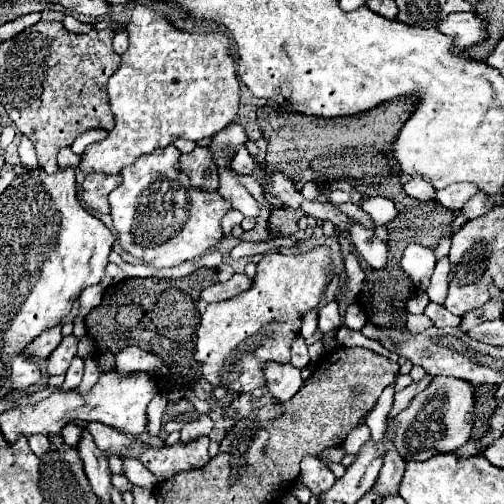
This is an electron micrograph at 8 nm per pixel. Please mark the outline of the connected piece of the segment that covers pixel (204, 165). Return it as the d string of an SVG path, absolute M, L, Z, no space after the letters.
M196 147L190 155L182 155L180 169L190 177L192 185L208 191L218 189L220 173L210 147Z

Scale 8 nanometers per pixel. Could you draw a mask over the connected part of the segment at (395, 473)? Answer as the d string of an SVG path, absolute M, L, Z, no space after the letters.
M388 449L384 455L384 465L380 469L380 475L378 475L378 479L370 491L376 493L380 499L386 499L390 495L398 495L404 467L406 467L404 459L394 449Z

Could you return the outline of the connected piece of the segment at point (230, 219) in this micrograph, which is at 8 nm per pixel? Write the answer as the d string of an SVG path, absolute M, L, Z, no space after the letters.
M230 211L230 213L226 213L226 217L222 219L224 235L226 235L226 237L230 237L230 235L232 235L232 229L234 229L236 225L240 225L240 223L242 223L242 219L244 219L244 215L240 215L238 211Z

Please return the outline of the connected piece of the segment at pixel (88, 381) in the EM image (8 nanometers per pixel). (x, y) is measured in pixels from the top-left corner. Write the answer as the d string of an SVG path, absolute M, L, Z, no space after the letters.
M85 359L84 379L82 379L82 383L80 383L80 389L82 389L82 391L88 391L90 385L94 383L94 379L96 379L98 375L100 375L100 371L98 367L96 367L94 359Z

